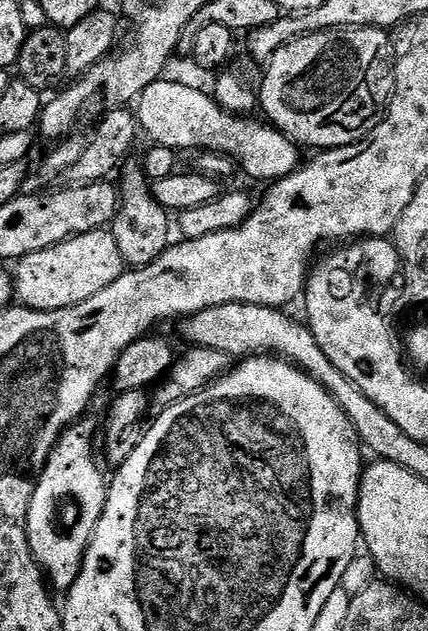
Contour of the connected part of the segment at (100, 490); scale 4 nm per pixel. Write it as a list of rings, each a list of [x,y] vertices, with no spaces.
[[[80,419],[59,435],[33,490],[33,502],[29,502],[29,546],[50,587],[59,594],[67,593],[79,576],[87,547],[107,501],[109,480],[106,475],[103,477],[94,460],[95,452],[97,456],[97,424],[87,419]]]

